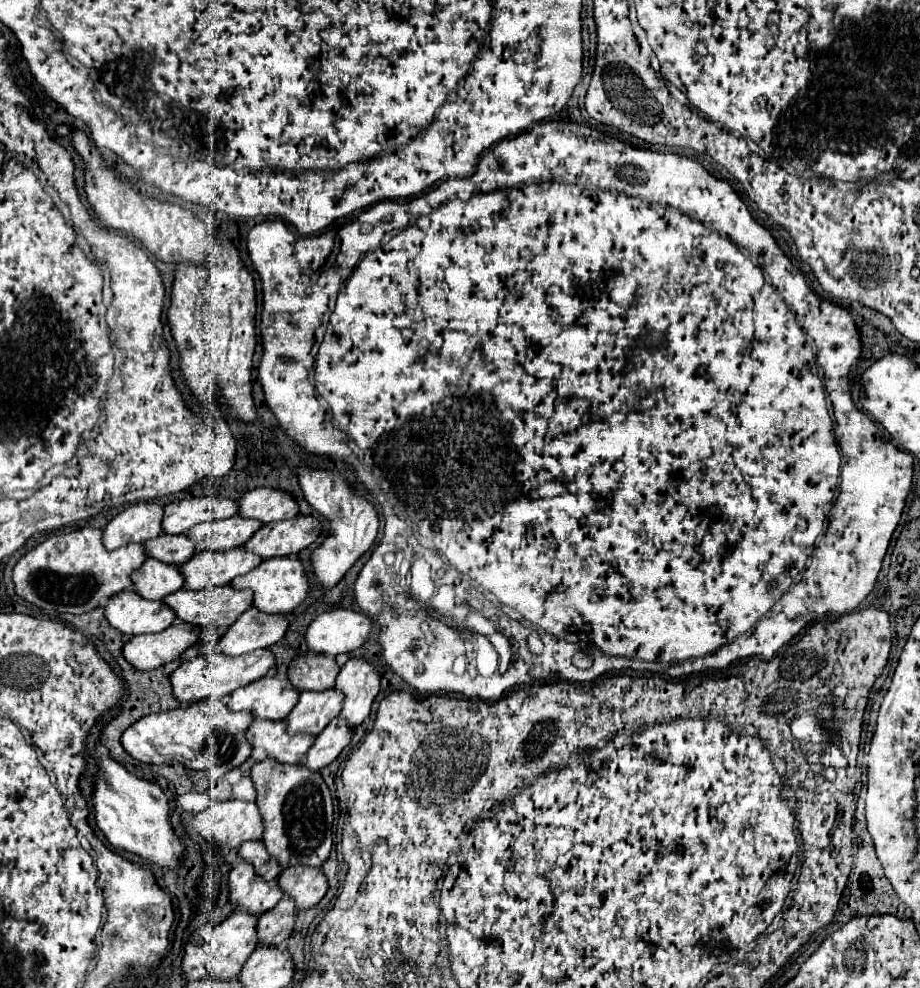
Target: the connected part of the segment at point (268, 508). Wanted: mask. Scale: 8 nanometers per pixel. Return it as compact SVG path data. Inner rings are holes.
M257 487L247 491L239 501L239 515L259 519L261 523L293 519L299 513L297 501L281 489Z

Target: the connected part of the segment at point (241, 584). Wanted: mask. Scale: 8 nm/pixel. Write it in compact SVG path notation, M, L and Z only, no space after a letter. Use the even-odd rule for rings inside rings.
M273 557L273 559L265 559L259 567L255 567L253 571L239 575L233 579L231 583L235 589L251 589L255 593L255 601L253 605L265 613L289 613L295 607L299 607L311 587L307 581L307 573L303 569L303 563L299 557Z

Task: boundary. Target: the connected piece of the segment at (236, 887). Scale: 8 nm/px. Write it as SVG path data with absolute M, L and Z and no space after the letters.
M241 861L229 873L229 891L231 891L231 903L237 909L245 909L257 917L273 909L285 895L277 883L269 885L265 879L261 879L255 867L247 861Z

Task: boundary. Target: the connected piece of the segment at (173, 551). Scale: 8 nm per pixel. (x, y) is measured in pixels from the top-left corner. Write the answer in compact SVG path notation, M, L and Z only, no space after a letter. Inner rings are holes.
M161 533L159 537L145 541L145 551L153 559L159 559L159 561L165 561L171 565L173 563L183 565L195 553L195 545L187 535Z

